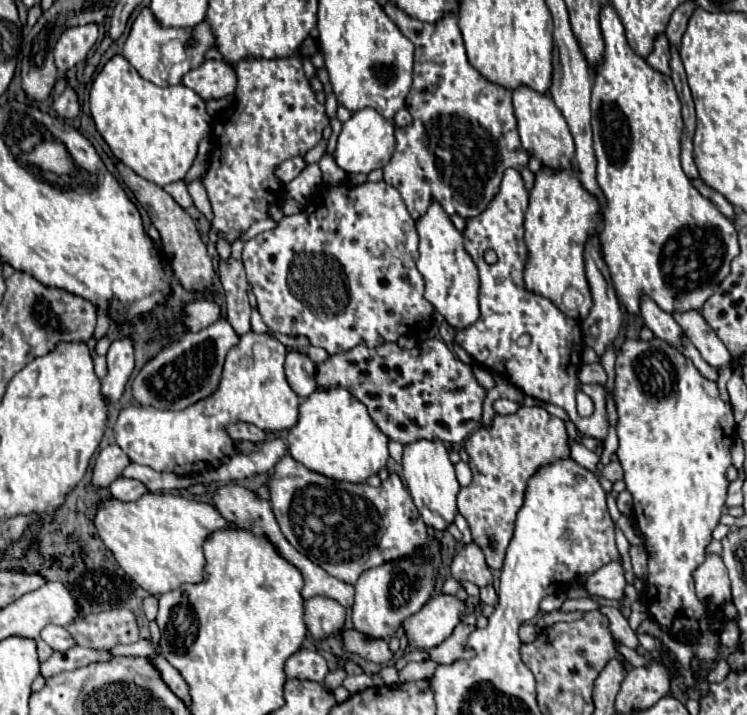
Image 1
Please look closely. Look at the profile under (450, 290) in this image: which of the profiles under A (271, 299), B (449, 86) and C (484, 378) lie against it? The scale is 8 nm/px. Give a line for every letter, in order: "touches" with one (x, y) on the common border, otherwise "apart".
A: touches (418, 270)
B: touches (442, 209)
C: apart

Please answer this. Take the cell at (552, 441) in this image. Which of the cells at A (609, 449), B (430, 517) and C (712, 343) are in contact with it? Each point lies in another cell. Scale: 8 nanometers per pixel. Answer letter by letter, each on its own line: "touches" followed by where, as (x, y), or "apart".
A: apart
B: touches (456, 499)
C: apart

